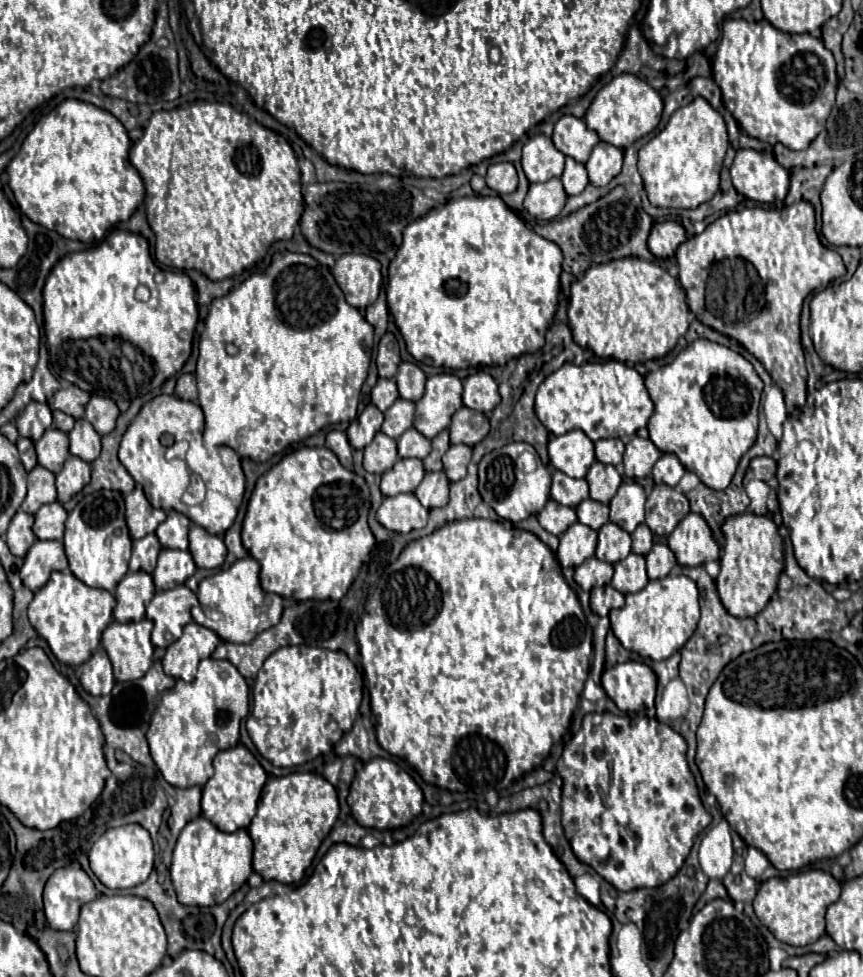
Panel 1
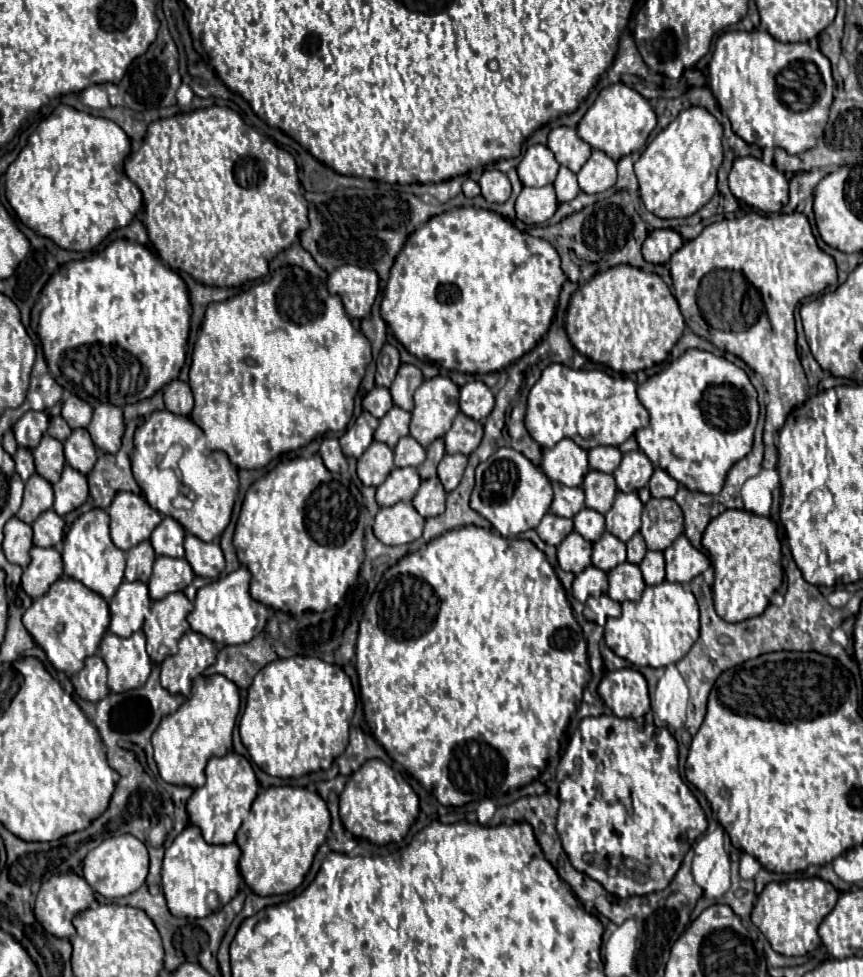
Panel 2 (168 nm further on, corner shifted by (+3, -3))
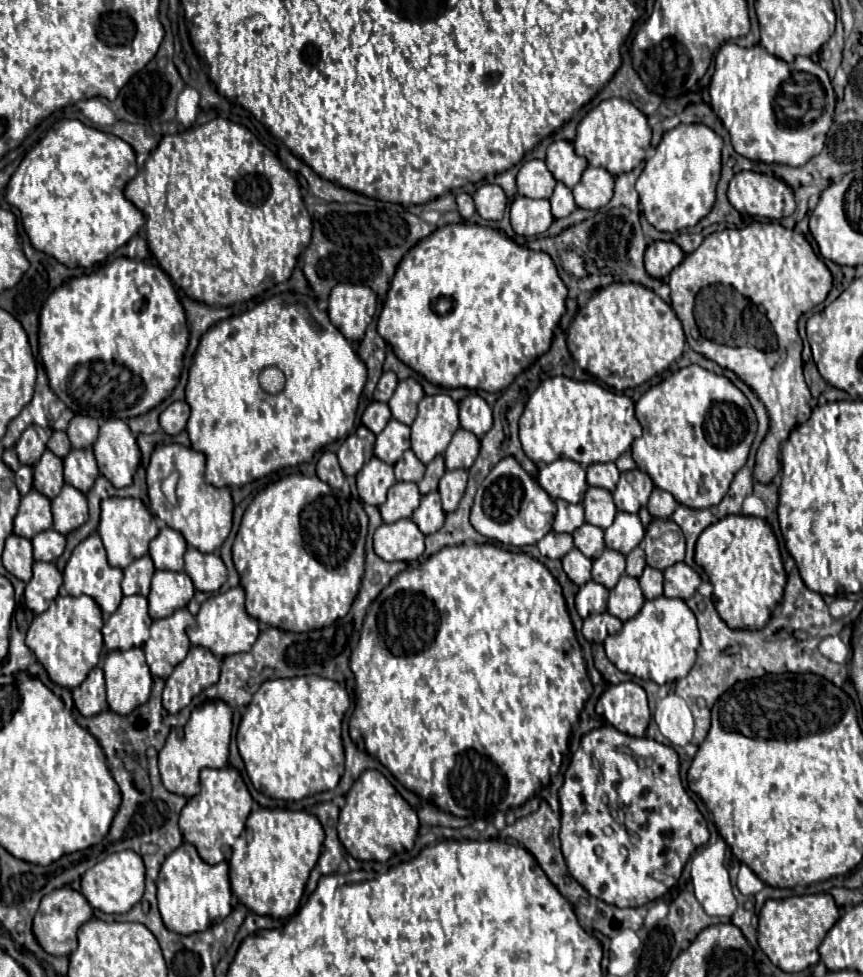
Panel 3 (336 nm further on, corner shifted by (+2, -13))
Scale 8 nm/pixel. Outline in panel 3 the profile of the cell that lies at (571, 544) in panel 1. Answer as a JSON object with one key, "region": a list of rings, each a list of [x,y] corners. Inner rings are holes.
{"region":[[[577,548],[563,556],[563,570],[577,586],[583,586],[591,580],[591,560],[583,556]]]}

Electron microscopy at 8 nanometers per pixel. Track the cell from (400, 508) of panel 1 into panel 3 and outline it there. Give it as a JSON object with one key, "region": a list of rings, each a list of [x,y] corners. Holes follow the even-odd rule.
{"region":[[[397,520],[393,524],[381,524],[373,536],[375,554],[385,562],[411,562],[417,560],[423,550],[423,534],[413,520]]]}

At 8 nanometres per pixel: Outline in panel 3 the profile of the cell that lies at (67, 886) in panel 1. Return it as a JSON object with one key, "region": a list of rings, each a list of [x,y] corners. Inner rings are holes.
{"region":[[[63,886],[59,890],[53,890],[51,894],[43,896],[41,898],[41,904],[39,904],[39,910],[33,918],[33,934],[39,942],[39,946],[47,952],[47,954],[53,954],[53,956],[69,956],[75,946],[77,946],[77,930],[81,924],[85,924],[89,918],[93,916],[93,908],[89,906],[87,898],[69,888],[69,886]]]}

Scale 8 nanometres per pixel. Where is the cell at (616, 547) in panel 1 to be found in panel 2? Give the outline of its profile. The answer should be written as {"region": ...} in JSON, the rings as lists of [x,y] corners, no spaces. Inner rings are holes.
{"region":[[[604,532],[598,542],[594,542],[594,552],[592,552],[592,564],[598,566],[600,570],[608,572],[620,562],[626,560],[626,544],[616,538],[610,532]]]}

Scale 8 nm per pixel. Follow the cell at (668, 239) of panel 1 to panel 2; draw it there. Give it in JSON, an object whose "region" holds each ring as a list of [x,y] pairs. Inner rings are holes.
{"region":[[[652,230],[644,240],[642,254],[646,262],[666,264],[682,244],[684,240],[676,230]]]}

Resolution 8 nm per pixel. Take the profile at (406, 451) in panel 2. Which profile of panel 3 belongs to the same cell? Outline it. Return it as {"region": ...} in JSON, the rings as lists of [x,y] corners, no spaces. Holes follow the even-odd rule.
{"region":[[[407,450],[403,458],[395,464],[395,478],[399,482],[419,482],[425,474],[425,464],[417,460],[413,450]]]}

